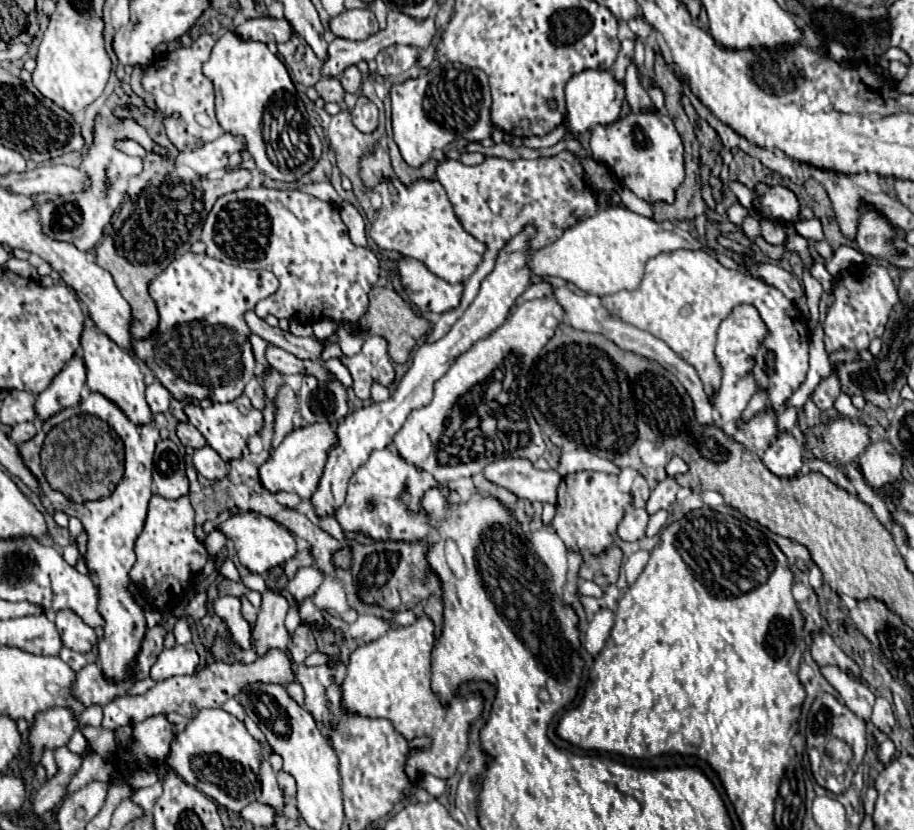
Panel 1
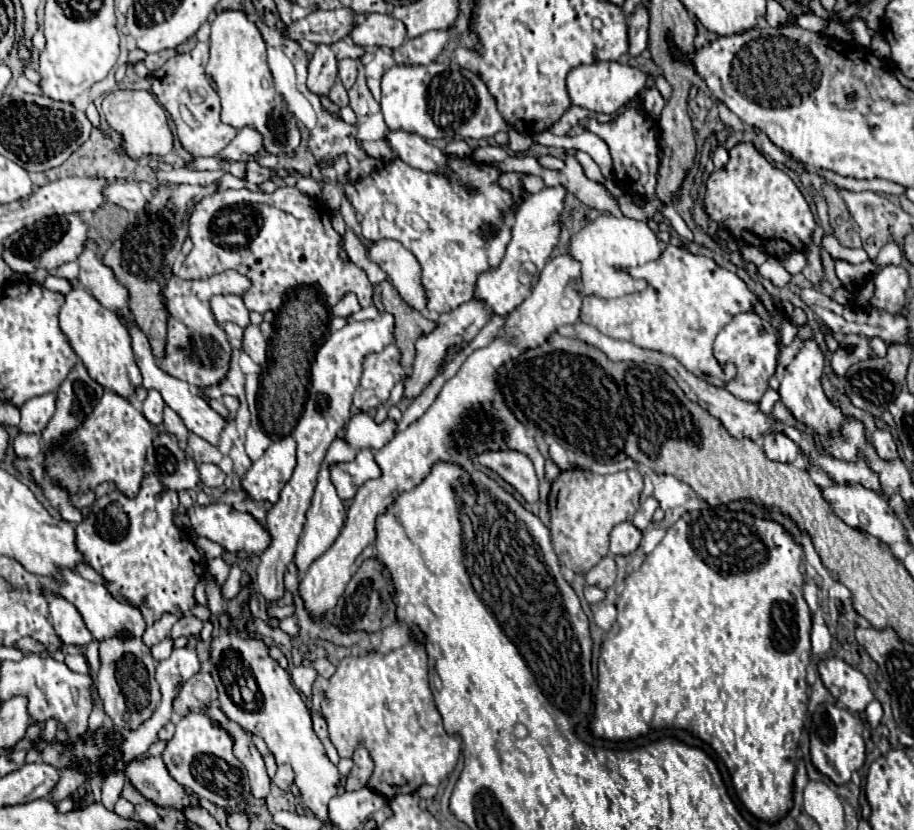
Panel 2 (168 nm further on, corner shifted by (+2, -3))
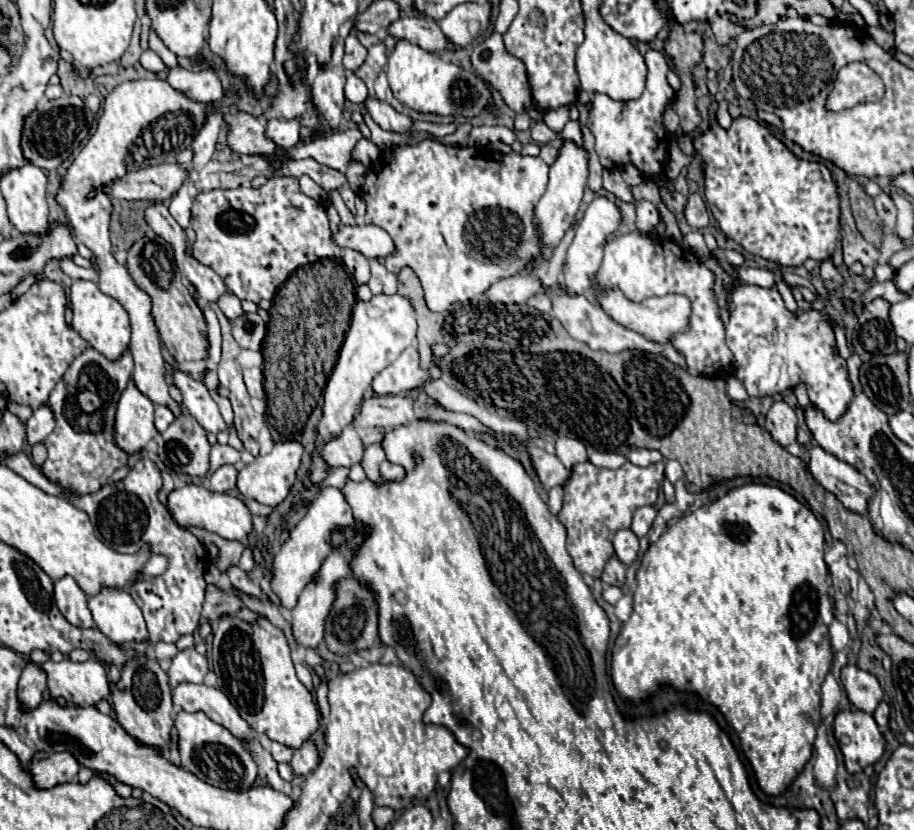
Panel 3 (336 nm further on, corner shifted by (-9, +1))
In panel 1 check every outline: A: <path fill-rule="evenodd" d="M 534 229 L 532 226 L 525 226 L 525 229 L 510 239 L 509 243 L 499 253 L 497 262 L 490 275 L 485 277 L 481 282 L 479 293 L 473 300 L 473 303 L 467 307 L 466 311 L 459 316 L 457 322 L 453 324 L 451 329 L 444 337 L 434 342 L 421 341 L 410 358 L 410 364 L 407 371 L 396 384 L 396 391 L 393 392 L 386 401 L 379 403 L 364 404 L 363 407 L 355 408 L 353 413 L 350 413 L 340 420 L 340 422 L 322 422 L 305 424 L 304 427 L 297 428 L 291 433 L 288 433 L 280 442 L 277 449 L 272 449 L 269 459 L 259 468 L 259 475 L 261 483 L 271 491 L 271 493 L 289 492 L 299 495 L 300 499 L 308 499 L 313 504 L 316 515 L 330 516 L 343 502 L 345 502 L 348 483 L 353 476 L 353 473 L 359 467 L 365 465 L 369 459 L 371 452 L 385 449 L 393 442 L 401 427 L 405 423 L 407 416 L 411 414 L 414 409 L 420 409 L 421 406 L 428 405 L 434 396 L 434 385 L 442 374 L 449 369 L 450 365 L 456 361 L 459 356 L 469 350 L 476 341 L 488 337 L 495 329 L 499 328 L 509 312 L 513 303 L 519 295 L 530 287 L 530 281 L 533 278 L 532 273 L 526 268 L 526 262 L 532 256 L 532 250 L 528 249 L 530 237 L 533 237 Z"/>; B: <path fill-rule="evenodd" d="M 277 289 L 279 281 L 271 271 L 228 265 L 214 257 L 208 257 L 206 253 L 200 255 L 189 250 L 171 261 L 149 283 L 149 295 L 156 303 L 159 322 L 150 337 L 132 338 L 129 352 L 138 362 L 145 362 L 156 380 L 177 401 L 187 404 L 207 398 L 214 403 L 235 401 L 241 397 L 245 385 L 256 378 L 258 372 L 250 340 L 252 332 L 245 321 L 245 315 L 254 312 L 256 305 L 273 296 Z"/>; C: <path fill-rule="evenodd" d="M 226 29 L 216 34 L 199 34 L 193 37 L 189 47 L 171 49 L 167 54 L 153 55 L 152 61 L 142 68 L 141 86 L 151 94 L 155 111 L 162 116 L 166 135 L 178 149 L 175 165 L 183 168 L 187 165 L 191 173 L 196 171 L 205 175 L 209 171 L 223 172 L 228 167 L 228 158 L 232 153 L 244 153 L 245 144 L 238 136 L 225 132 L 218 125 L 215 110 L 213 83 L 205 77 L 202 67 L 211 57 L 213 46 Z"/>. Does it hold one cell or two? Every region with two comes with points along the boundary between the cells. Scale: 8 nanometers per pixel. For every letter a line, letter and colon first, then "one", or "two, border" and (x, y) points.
A: two, border (338, 422), (336, 428), (338, 443), (328, 452), (317, 488), (310, 497), (311, 499)
B: one
C: two, border (226, 132), (192, 149), (181, 149), (179, 151)

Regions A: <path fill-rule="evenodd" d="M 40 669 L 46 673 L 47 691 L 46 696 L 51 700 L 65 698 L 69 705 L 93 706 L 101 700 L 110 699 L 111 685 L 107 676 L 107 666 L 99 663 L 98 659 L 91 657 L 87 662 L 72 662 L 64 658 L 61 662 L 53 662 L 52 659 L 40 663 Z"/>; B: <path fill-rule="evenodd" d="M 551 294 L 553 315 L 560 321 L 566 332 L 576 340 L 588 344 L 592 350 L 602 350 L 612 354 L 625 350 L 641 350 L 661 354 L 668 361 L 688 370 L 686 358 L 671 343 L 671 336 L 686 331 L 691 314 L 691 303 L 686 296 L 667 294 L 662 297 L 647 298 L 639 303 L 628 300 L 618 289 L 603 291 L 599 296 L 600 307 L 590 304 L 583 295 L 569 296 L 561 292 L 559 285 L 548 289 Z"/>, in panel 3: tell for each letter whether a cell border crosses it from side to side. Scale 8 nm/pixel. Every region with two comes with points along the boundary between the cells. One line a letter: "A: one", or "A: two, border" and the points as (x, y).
A: one
B: two, border (600, 306), (607, 315), (623, 326), (641, 333), (648, 339), (668, 343)

